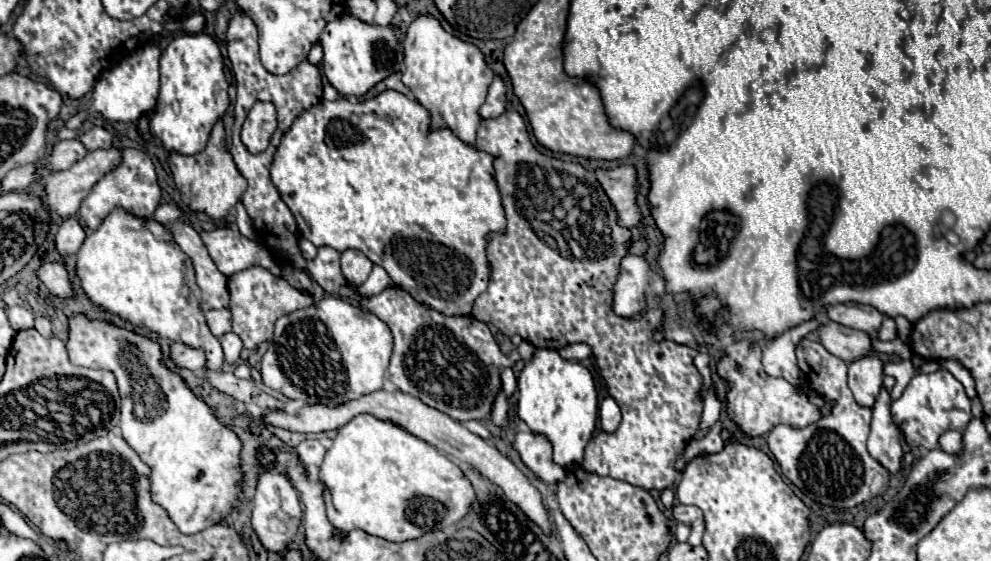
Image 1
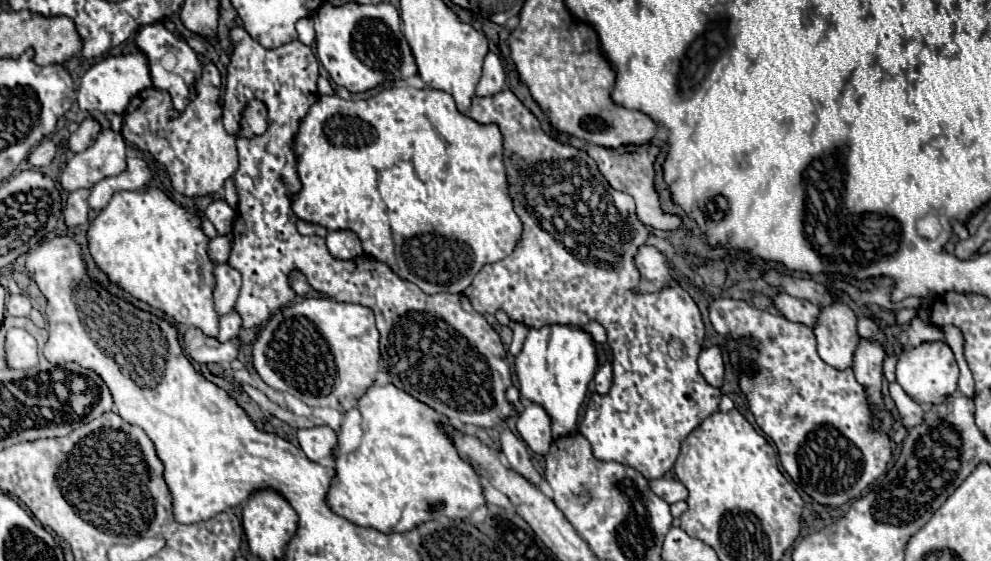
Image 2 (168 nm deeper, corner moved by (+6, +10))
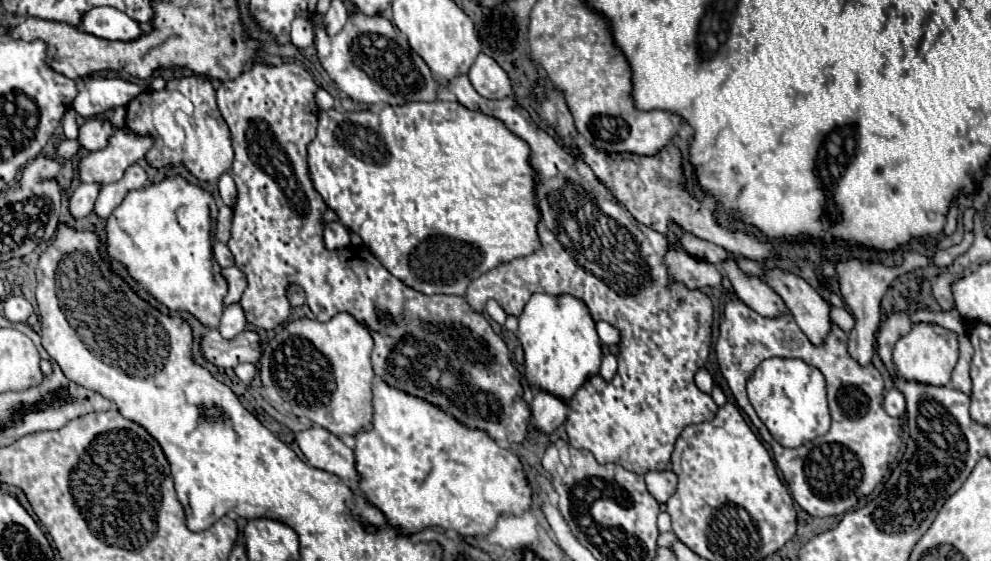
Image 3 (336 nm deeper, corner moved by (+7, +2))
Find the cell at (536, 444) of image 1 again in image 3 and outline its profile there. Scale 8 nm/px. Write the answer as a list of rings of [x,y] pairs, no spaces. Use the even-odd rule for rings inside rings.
[[[539,389],[535,391],[535,397],[531,401],[531,411],[535,427],[543,433],[553,433],[561,423],[565,423],[569,405],[565,403],[565,399]]]

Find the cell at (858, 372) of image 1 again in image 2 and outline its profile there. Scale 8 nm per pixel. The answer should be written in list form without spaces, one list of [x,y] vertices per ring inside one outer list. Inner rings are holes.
[[[846,303],[822,307],[822,321],[814,327],[818,339],[818,355],[832,367],[852,369],[854,353],[860,343],[858,317]]]

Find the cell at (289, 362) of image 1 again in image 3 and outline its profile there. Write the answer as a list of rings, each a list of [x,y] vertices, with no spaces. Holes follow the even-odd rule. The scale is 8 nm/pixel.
[[[347,313],[325,323],[303,317],[287,323],[281,333],[265,343],[259,375],[265,387],[277,389],[293,415],[307,417],[337,437],[357,435],[369,431],[373,421],[371,349],[373,339],[365,325]]]

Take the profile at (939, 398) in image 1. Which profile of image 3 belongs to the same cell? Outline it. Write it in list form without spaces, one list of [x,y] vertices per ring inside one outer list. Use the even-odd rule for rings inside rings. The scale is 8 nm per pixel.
[[[913,323],[911,331],[899,337],[893,349],[893,363],[897,373],[907,381],[921,381],[927,385],[949,385],[957,357],[957,333],[937,323]]]

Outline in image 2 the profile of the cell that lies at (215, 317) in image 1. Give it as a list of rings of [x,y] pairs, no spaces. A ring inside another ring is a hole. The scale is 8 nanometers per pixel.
[[[214,265],[214,309],[218,317],[230,313],[240,295],[240,273],[230,265]]]

